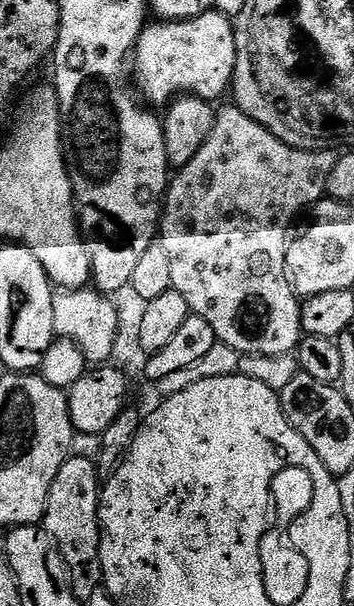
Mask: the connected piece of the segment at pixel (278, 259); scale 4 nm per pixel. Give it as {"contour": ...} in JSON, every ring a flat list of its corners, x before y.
{"contour":[[229,106,217,113,214,118,214,129,204,142,200,154,188,162,188,166,177,173,172,187,164,201,164,215,160,221,160,244,168,254,172,262,172,280,174,282,173,291,184,294,193,315,204,318,212,330,216,330,216,338,219,345,226,345,232,350,241,353,243,357,269,356,280,357,289,356,299,351,304,340,302,328,302,304,300,297,294,290,294,285,290,283,290,273,286,271,286,249,292,239,290,227,294,224,294,219,301,214,305,208,313,209,316,204,314,196,314,175,317,172,325,173,331,168,336,159,333,151,311,152,305,148,293,148,280,138,276,138,264,126,260,126,248,114,241,112,236,106]]}

